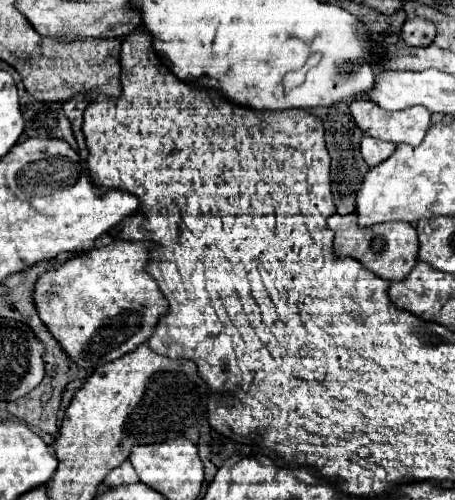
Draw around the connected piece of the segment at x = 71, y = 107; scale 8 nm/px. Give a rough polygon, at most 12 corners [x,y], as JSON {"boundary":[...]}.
{"boundary":[[83,95],[63,105],[65,117],[71,121],[73,135],[81,157],[87,155],[81,131],[87,101]]}

